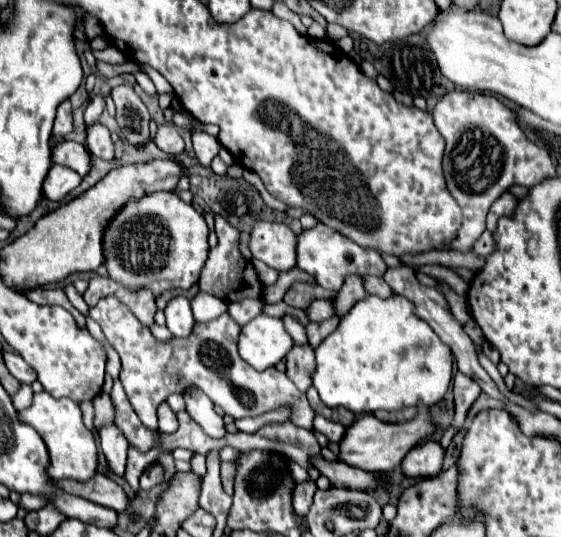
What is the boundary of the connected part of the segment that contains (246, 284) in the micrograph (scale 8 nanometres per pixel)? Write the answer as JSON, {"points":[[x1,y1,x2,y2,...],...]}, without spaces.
{"points":[[214,216,214,220,216,220,218,244,216,244,216,248,210,250,210,256,208,256,206,266,202,270,200,290,208,292,212,296,218,296,220,300,226,300,226,302,240,302,242,298,260,298,262,296,262,284,256,276,256,270,248,260,244,260,244,256,238,250,240,232,236,228,232,228,228,224,228,220,222,216]]}

